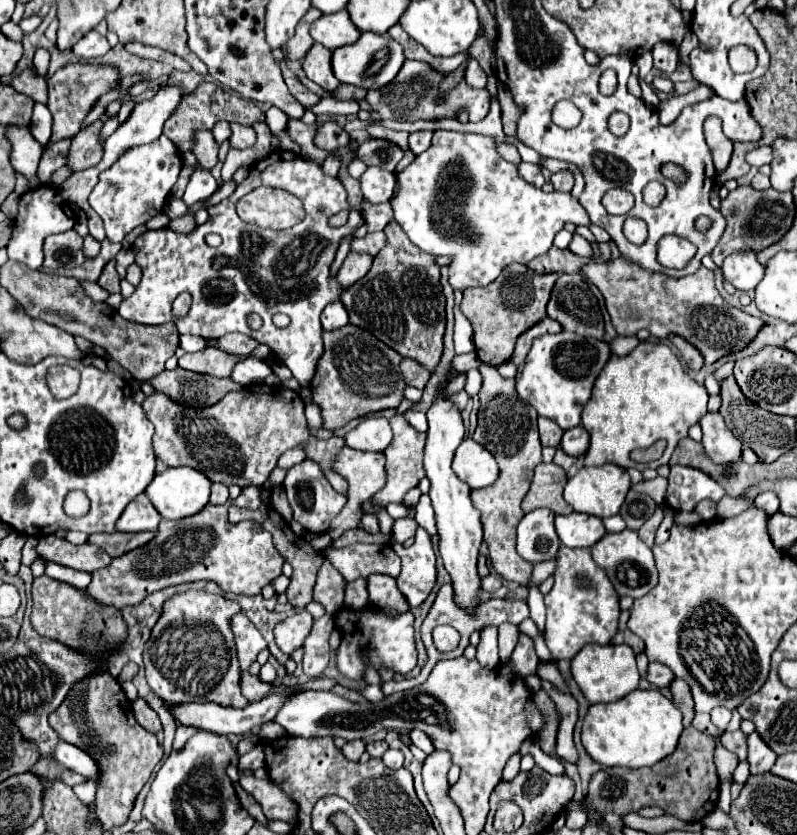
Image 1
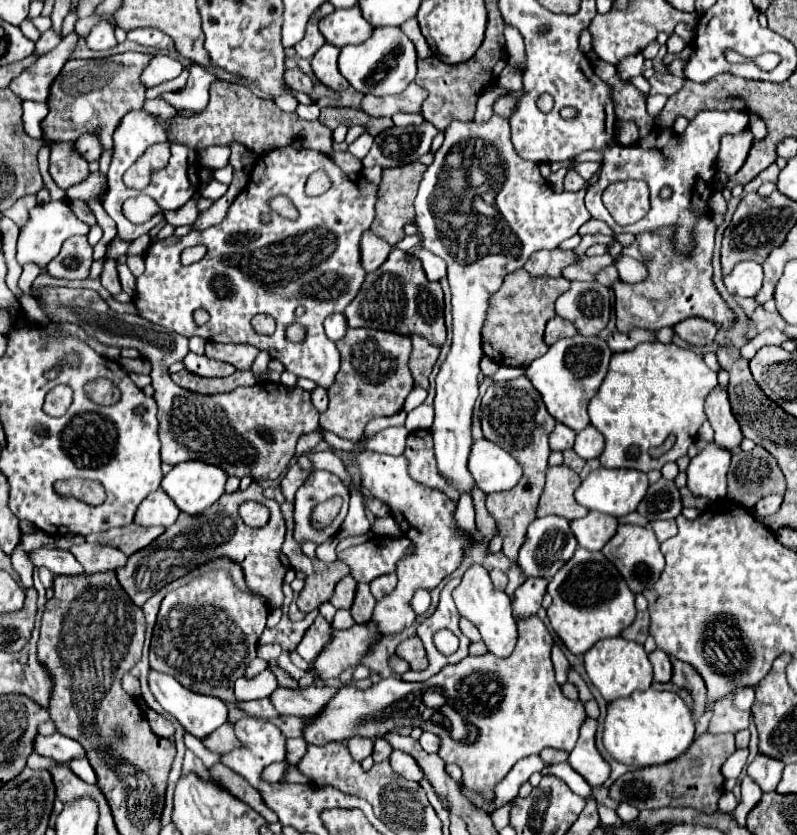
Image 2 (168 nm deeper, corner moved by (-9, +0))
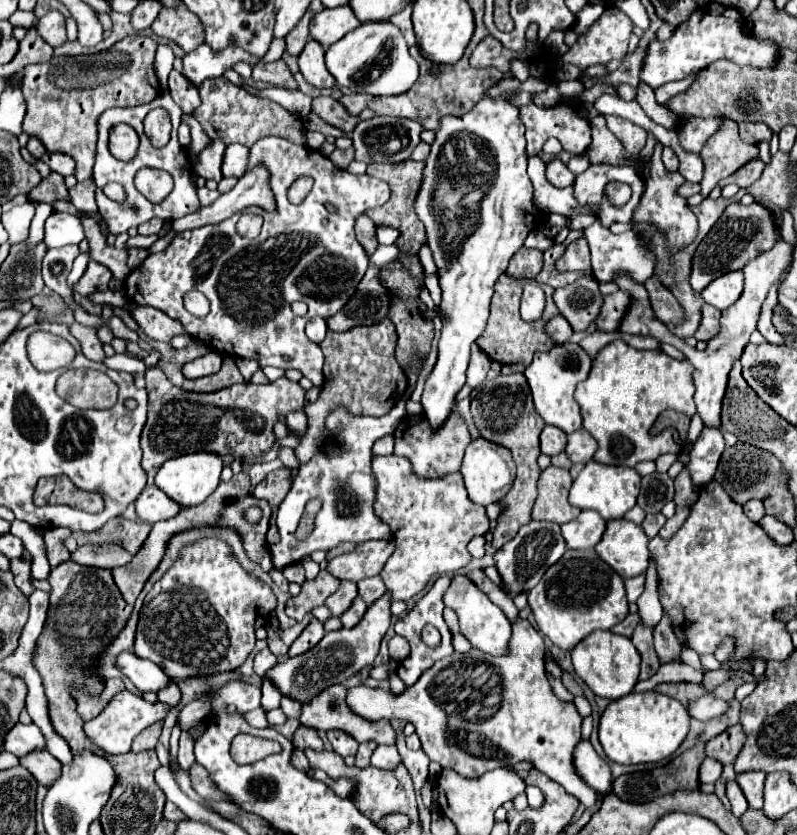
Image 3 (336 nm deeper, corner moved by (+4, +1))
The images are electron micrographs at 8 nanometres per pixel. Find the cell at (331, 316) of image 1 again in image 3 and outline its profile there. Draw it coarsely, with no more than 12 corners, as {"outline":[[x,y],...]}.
{"outline":[[322,317],[306,325],[306,335],[314,343],[320,343],[328,327]]}

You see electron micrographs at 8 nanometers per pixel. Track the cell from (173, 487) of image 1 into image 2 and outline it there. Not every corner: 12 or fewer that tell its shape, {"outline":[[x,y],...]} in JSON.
{"outline":[[191,460],[173,466],[161,488],[197,516],[225,492],[227,474]]}

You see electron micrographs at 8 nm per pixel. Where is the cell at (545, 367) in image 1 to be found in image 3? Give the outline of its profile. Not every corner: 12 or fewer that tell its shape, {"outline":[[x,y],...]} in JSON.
{"outline":[[576,343],[536,353],[526,367],[546,425],[582,427],[574,389],[592,359]]}

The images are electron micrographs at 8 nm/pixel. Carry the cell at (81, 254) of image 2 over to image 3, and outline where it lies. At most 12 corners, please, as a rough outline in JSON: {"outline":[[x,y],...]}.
{"outline":[[78,245],[50,249],[42,261],[46,287],[72,305],[66,277]]}

